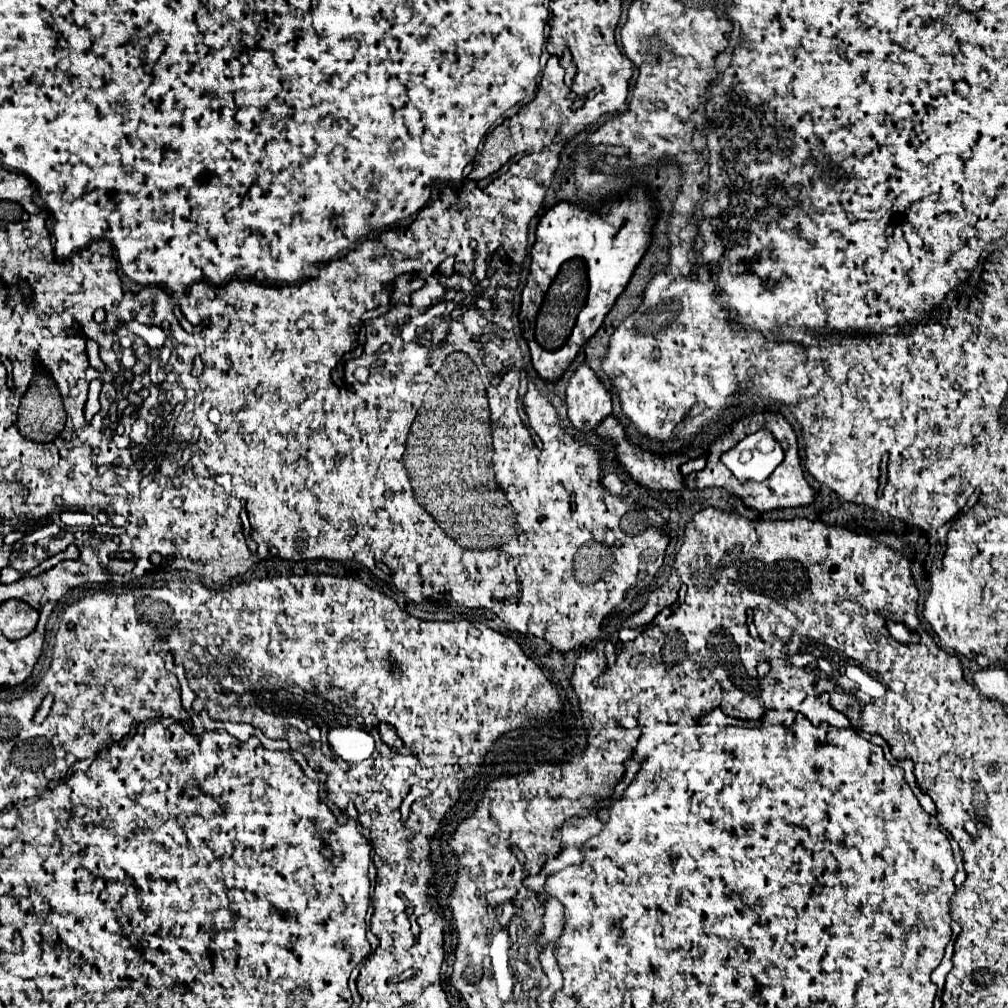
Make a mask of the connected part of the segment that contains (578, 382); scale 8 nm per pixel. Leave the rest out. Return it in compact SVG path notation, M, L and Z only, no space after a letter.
M587 365L577 367L569 379L565 401L575 429L593 429L611 415L611 395L595 371Z

